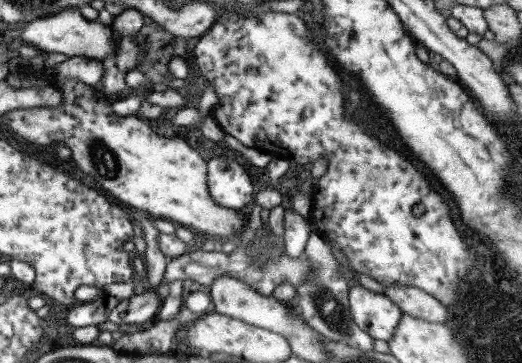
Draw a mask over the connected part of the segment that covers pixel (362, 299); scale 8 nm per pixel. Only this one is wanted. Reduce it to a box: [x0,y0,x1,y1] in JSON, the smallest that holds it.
[348,285,403,341]

